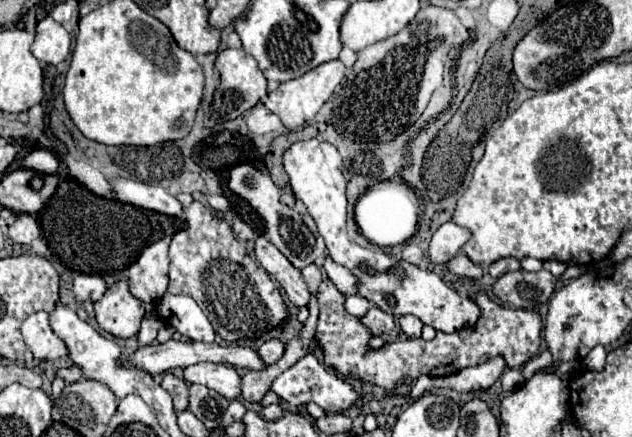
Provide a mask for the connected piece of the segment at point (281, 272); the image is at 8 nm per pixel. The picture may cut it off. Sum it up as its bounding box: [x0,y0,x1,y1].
[255,236,309,306]

